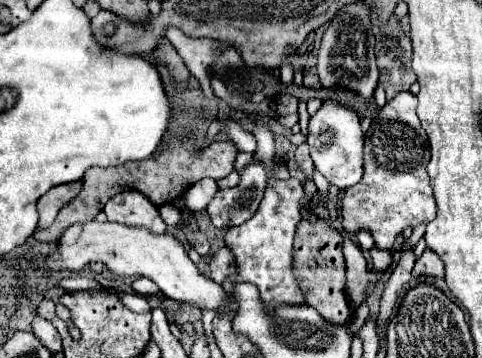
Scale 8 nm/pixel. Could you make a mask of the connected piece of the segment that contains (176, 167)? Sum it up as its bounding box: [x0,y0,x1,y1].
[35,139,233,243]

